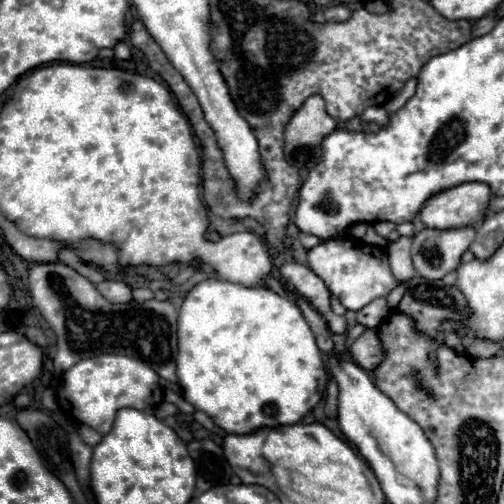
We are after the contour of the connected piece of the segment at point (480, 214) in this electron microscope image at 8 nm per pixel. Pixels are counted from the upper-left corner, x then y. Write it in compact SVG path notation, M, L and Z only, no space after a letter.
M460 183L452 189L434 193L420 209L420 219L426 227L452 229L476 225L484 219L492 193L486 183Z

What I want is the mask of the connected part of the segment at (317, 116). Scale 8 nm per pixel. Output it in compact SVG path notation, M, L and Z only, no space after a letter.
M320 95L308 97L286 125L286 161L302 171L314 169L322 159L322 139L330 135L336 125L336 119L332 119L324 109L324 99Z

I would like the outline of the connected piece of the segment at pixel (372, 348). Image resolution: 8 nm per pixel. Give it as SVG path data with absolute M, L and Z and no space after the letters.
M366 329L350 347L350 355L352 359L372 371L384 357L384 351L382 351L382 345L380 345L380 339L378 339L378 333L374 329Z

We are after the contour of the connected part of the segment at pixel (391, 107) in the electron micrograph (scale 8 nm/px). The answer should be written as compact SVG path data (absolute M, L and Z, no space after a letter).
M412 78L408 80L408 83L406 83L406 87L398 93L398 95L392 95L386 103L384 103L383 108L388 113L396 113L396 111L400 111L406 103L408 103L408 99L416 93L416 85L418 85L417 79Z

